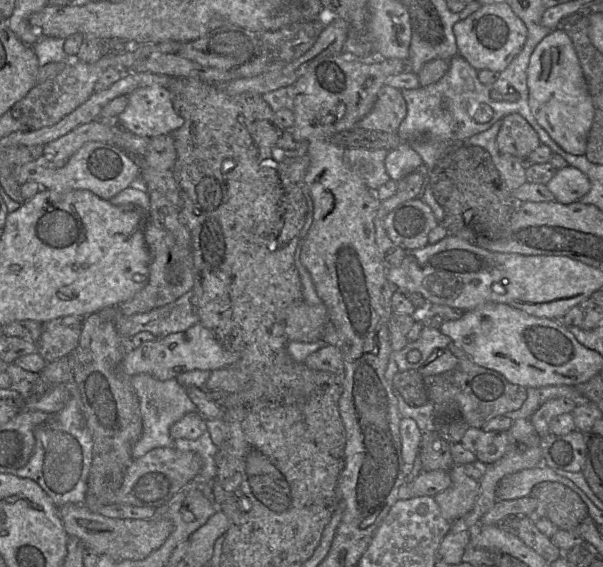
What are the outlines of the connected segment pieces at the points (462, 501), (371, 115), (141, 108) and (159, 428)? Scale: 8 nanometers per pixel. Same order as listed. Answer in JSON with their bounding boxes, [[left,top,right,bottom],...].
[[433,465,479,522],[356,85,406,133],[117,86,184,138],[131,370,210,459]]

